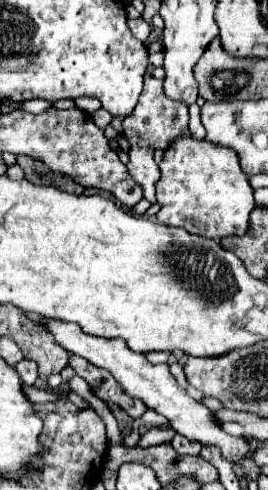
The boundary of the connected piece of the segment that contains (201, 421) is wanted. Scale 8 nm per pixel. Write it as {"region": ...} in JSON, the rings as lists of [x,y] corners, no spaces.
{"region":[[[42,317],[40,319],[40,325],[44,329],[48,329],[52,335],[54,335],[54,341],[66,349],[68,353],[72,355],[78,355],[78,357],[84,357],[86,361],[90,361],[92,365],[96,367],[102,367],[106,371],[112,373],[112,377],[122,385],[122,389],[134,397],[134,399],[140,399],[144,401],[144,405],[148,409],[154,409],[156,413],[164,415],[168,421],[170,421],[170,427],[188,437],[190,441],[198,441],[202,445],[212,445],[212,447],[218,447],[222,457],[228,459],[228,461],[242,461],[244,457],[250,457],[252,449],[246,441],[246,437],[234,437],[230,433],[224,433],[224,429],[220,427],[220,421],[218,417],[206,409],[200,401],[194,401],[178,383],[176,379],[172,377],[172,373],[168,371],[168,365],[152,365],[146,355],[142,353],[136,353],[132,351],[126,341],[120,341],[120,339],[100,339],[100,337],[90,337],[86,335],[76,323],[68,323],[68,321],[60,321],[60,319],[46,319]]]}

